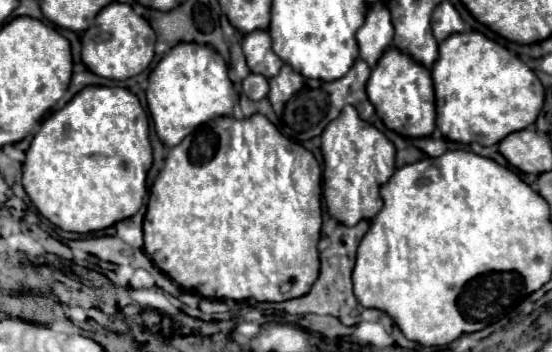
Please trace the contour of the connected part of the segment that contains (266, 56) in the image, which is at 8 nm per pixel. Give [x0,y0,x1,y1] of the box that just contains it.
[243,30,283,78]

